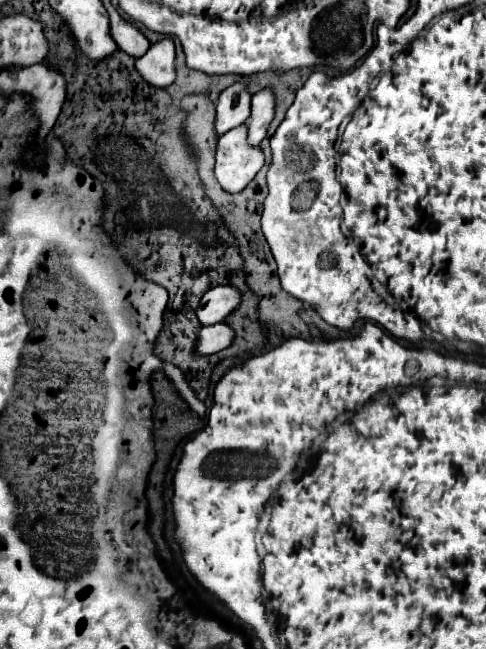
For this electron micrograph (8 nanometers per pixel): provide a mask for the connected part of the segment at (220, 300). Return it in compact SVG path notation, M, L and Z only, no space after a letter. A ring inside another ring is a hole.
M216 285L208 293L204 293L196 315L200 323L212 325L224 321L236 307L240 305L240 291L230 285Z

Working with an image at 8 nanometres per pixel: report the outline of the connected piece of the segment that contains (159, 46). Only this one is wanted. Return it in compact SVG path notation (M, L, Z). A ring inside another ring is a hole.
M166 37L150 45L150 49L136 59L136 69L146 79L146 83L154 87L168 87L176 79L174 61L176 61L174 41Z

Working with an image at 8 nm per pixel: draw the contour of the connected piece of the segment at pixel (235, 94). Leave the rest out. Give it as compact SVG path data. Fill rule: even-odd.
M242 81L232 83L220 93L220 99L216 105L216 111L218 111L216 133L218 135L224 135L226 131L244 123L250 117L250 99L252 95Z

